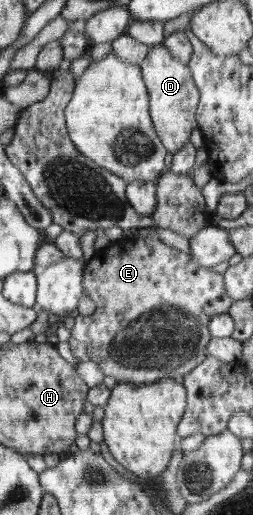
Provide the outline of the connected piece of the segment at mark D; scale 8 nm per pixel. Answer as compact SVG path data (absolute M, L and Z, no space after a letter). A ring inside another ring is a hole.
M164 44L150 47L144 62L139 66L147 88L149 113L153 127L164 148L168 152L175 153L186 144L186 141L190 141L190 133L197 126L195 118L199 103L198 87L193 81L187 64L173 58Z

